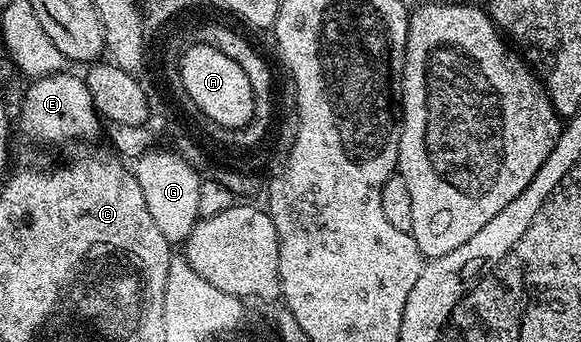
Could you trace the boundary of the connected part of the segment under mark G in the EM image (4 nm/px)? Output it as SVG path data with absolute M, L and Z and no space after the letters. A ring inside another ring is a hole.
M150 148L141 158L136 159L135 173L139 188L143 188L143 200L147 200L147 208L159 232L163 232L170 244L181 244L201 218L199 192L203 178L196 174L193 164L178 157L172 149L157 149Z

